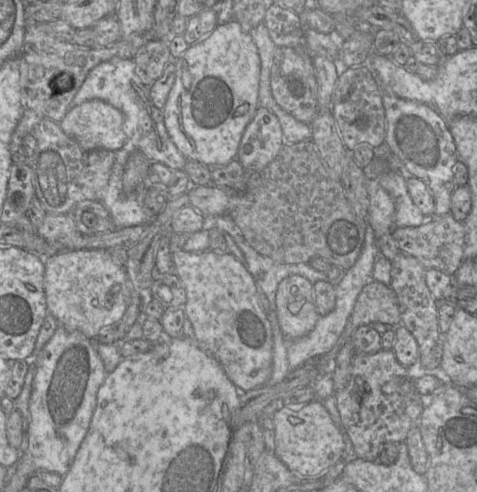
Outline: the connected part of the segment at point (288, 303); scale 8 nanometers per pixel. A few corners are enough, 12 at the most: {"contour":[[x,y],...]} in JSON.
{"contour":[[284,278],[276,313],[287,340],[309,334],[320,315],[313,284]]}

